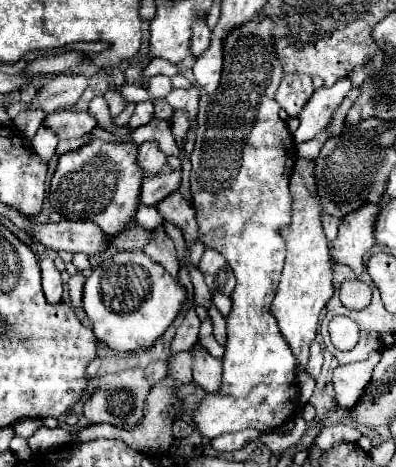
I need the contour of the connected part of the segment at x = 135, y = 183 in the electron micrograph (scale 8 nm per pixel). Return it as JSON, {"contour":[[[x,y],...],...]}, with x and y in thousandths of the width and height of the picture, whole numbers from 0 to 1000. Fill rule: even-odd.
{"contour":[[[235,298],[225,310],[194,323],[154,332],[124,409],[134,448],[154,456],[159,469],[225,469],[260,486],[270,503],[301,503],[321,482],[341,478],[341,452],[354,433],[364,375],[343,351],[343,336],[341,306],[260,306],[250,298]],[[260,336],[270,345],[260,345]]]}

